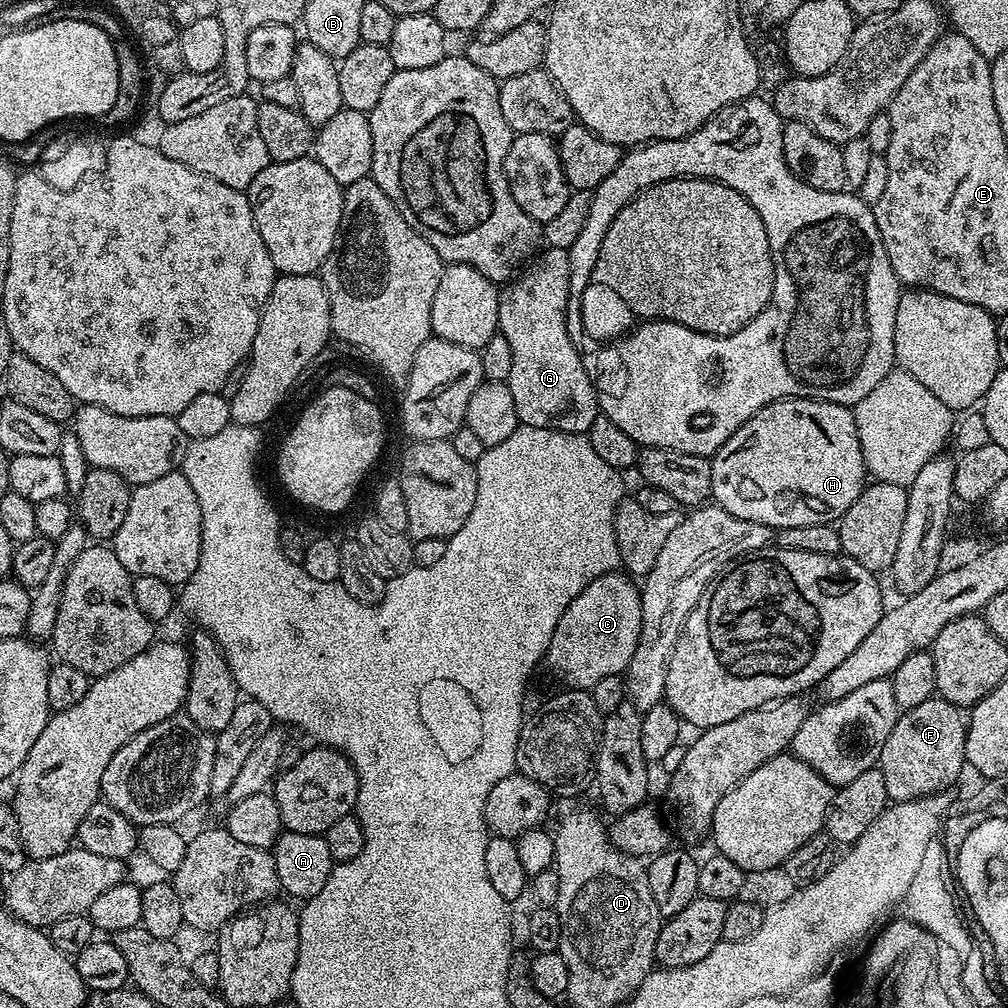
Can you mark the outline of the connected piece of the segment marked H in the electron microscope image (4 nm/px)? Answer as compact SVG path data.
M789 398L787 400L775 400L768 404L758 414L754 414L744 423L721 448L710 457L712 462L712 494L711 499L719 504L722 510L734 514L734 518L746 518L750 522L764 524L767 528L779 530L790 526L814 526L815 524L831 524L839 521L841 516L854 506L858 494L866 486L866 471L863 462L862 446L859 444L858 430L855 428L853 409L843 404L835 404L829 400L805 400L803 398Z

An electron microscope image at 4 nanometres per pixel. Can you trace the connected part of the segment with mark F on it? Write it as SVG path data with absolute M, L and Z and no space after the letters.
M933 698L921 702L918 706L901 711L890 736L881 747L878 767L882 770L882 778L886 781L886 794L889 801L917 800L923 796L934 796L951 789L951 784L966 772L964 751L966 750L966 716L961 709L950 702Z

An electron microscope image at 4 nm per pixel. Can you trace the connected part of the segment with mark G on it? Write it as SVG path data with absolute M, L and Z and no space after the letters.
M545 247L517 275L503 285L498 302L498 332L510 342L514 357L510 378L506 381L514 398L521 424L587 434L600 412L596 391L584 365L581 349L576 349L574 334L568 329L568 295L570 294L570 258L567 248Z

